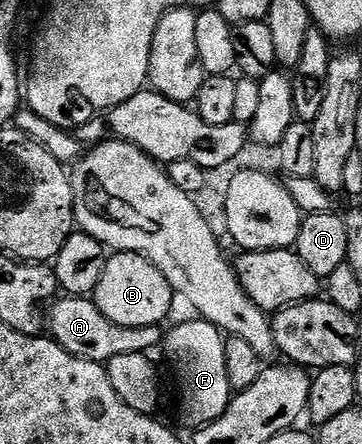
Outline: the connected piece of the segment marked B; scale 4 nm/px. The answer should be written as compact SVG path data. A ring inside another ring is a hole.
M114 252L107 259L104 274L92 293L95 306L116 326L158 326L170 312L176 301L174 287L164 278L164 274L148 258L134 252Z

